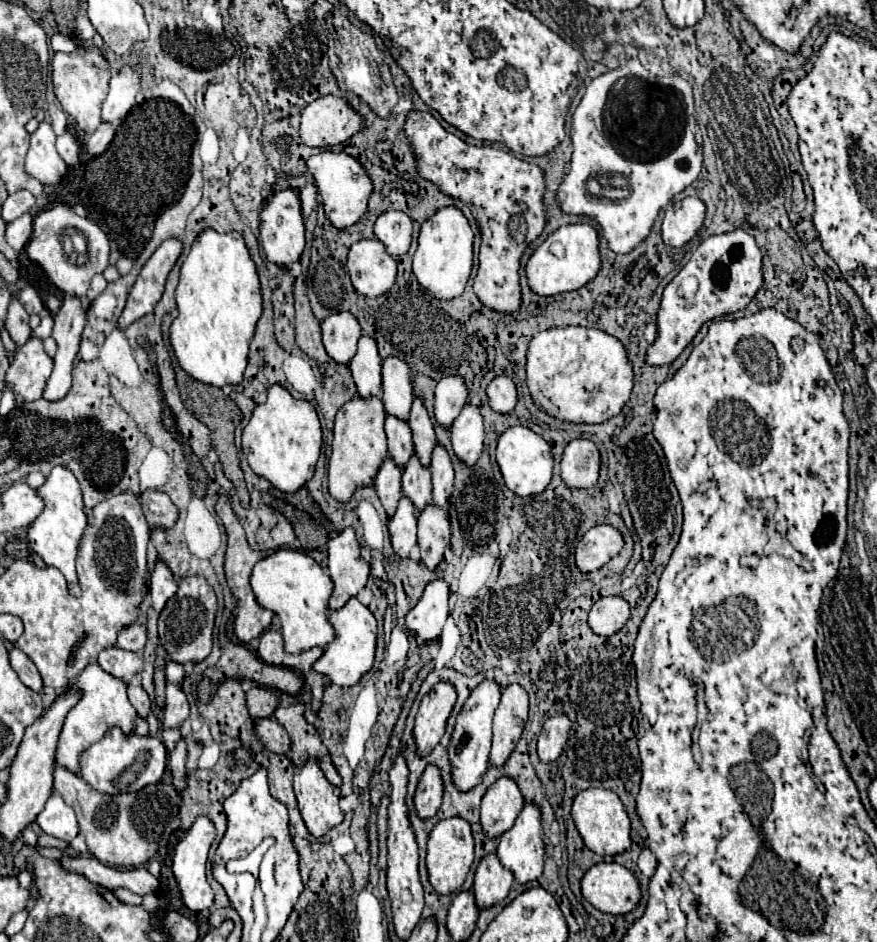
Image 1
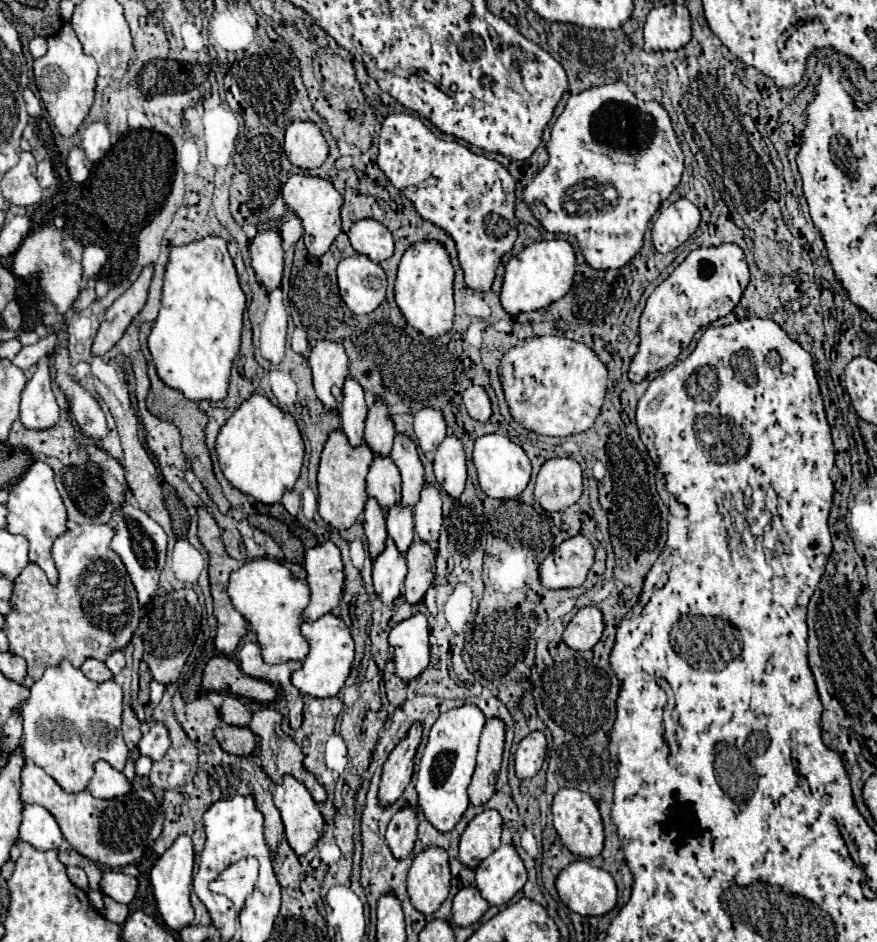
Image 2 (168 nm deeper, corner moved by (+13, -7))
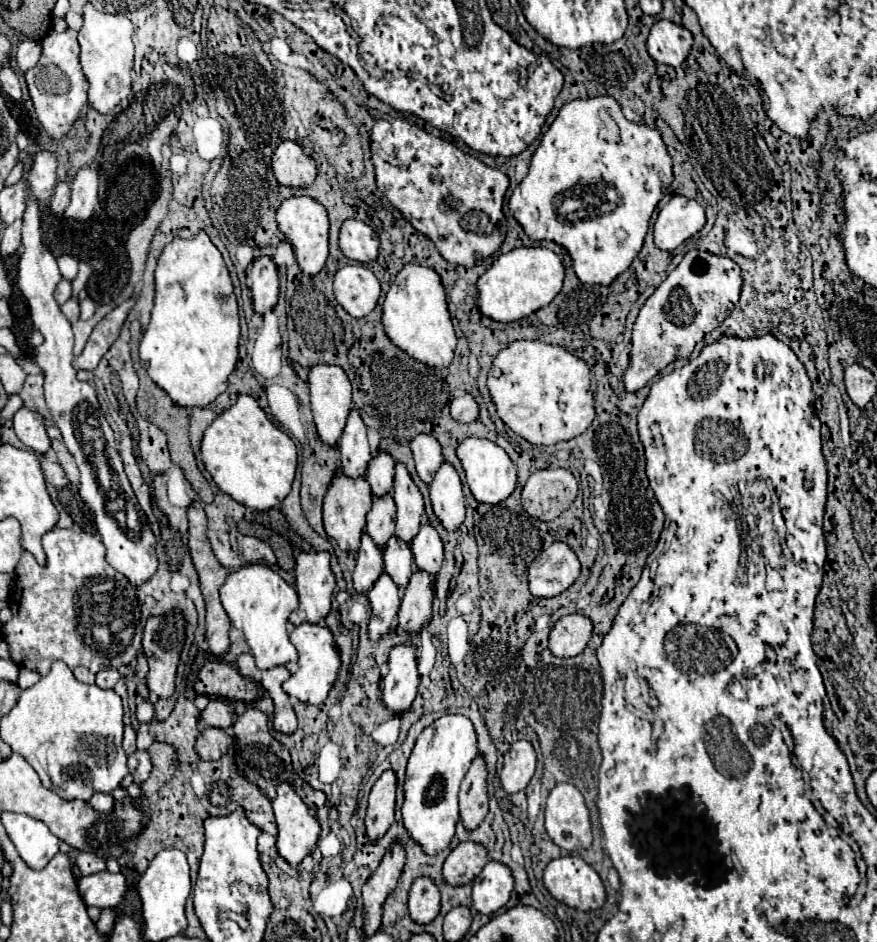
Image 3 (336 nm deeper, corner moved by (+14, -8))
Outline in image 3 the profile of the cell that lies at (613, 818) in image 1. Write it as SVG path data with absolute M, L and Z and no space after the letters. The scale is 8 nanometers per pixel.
M556 785L546 801L546 831L566 851L584 851L592 845L590 811L582 793L570 785Z

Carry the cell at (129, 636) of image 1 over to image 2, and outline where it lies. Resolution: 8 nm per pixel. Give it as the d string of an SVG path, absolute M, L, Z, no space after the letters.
M121 650L113 652L113 656L109 656L109 660L105 660L105 664L113 672L113 676L117 676L125 668L125 656L123 656L123 652Z

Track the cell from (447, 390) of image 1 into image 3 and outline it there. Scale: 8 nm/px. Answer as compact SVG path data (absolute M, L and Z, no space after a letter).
M418 433L412 441L410 441L412 453L414 453L414 461L416 461L416 471L420 475L420 479L430 485L434 479L434 473L438 471L440 463L442 463L442 449L440 443L434 437L428 437L428 433Z

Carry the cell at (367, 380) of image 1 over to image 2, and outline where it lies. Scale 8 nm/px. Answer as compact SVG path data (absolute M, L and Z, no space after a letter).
M347 378L343 394L345 394L345 398L343 398L343 404L339 408L343 434L347 436L351 446L361 446L365 418L367 418L367 404L363 398L363 388L353 378Z

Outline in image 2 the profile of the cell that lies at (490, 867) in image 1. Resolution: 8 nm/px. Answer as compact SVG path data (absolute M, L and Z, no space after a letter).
M473 886L463 888L453 898L453 924L471 926L487 912L487 908L489 908L489 904L485 904L485 900L477 892L477 888L473 888Z

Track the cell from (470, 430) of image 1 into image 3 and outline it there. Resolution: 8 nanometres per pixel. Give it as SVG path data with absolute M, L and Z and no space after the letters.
M442 461L440 469L436 471L436 477L430 485L430 499L434 513L448 531L454 531L462 525L466 513L462 481L456 467L448 465L448 461Z

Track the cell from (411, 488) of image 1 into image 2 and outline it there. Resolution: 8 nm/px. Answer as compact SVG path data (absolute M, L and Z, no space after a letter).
M397 504L397 508L393 508L393 512L389 512L387 516L387 536L395 542L399 554L407 554L409 546L413 544L413 512L409 508L401 508L401 504Z

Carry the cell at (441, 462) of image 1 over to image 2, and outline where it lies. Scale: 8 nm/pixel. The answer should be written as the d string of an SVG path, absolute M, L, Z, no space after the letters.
M431 484L423 486L421 500L413 508L413 518L415 518L415 536L427 544L435 544L439 540L443 516L441 516L441 496Z

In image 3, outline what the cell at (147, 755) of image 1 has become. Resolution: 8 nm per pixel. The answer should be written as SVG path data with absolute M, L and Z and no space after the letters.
M94 793L88 803L90 803L96 811L108 813L108 811L112 811L112 807L114 807L114 797L112 797L110 793Z

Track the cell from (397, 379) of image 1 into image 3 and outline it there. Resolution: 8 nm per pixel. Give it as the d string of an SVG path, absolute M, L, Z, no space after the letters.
M378 451L372 455L372 461L368 463L366 479L372 487L374 495L384 495L392 491L394 481L394 457L388 451Z

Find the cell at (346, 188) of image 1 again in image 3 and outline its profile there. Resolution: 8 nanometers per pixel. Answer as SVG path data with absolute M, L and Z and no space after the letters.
M292 195L292 197L284 199L280 209L276 211L276 221L278 221L278 227L282 229L282 233L290 239L302 273L316 275L326 265L326 259L328 259L330 221L328 221L328 211L324 209L324 205L320 205L316 199L312 199L308 195Z

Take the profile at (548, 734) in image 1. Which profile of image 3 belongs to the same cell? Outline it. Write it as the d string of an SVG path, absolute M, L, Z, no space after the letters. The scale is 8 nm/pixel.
M522 739L516 741L510 751L504 755L504 769L502 769L502 787L506 793L522 791L536 769L536 751L530 741Z

